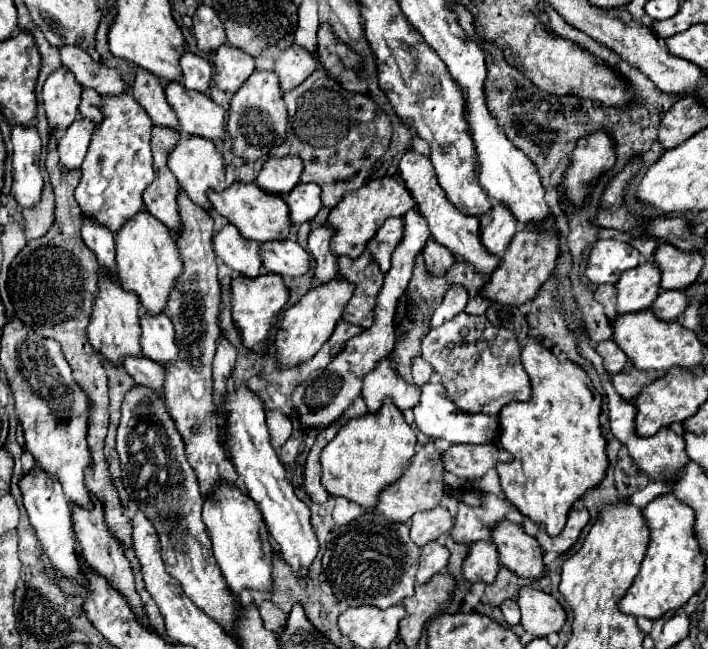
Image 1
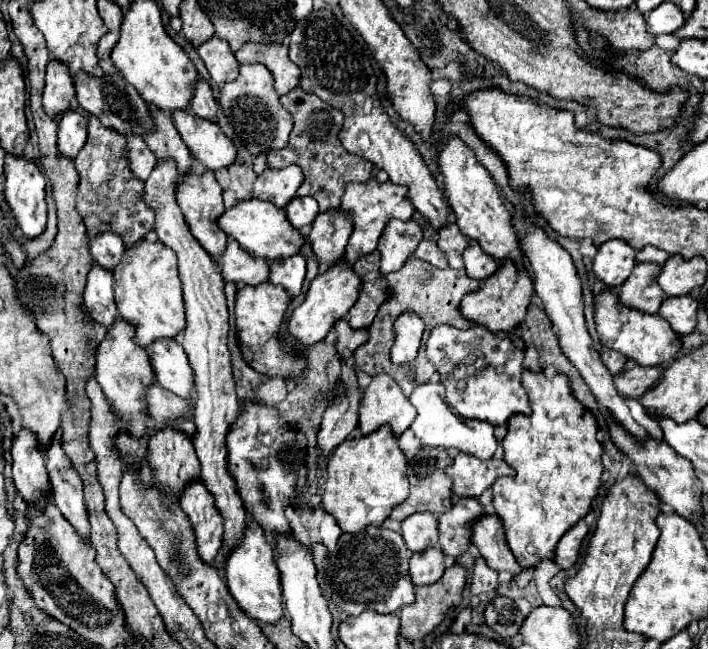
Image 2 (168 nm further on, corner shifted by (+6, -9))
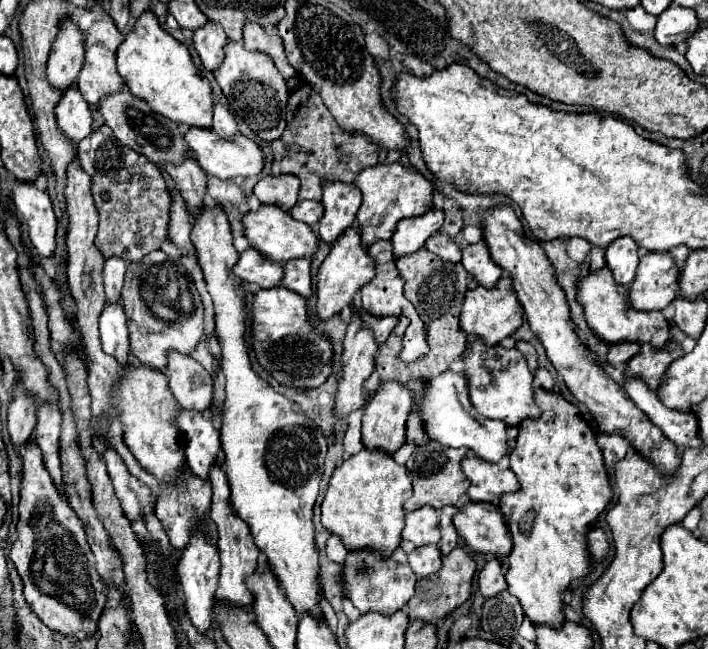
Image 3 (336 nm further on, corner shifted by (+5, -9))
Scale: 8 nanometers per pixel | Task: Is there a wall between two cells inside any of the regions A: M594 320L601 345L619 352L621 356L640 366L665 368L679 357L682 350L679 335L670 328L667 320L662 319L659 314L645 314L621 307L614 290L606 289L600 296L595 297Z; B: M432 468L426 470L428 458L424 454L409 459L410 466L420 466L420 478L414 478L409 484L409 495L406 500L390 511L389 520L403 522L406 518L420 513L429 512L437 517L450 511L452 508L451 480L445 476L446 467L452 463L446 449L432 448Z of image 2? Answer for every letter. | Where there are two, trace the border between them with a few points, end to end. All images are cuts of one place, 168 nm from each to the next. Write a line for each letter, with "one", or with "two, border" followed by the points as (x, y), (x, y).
A: one
B: one

